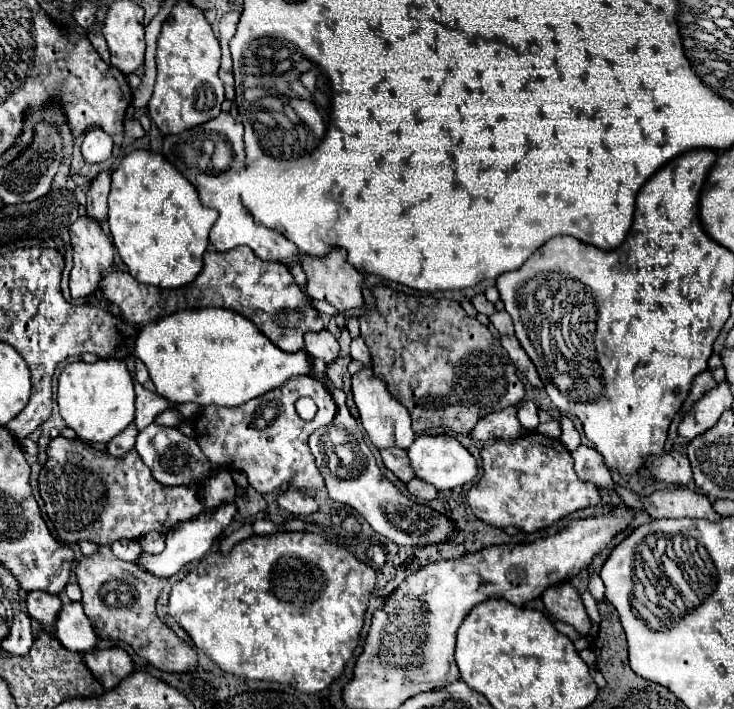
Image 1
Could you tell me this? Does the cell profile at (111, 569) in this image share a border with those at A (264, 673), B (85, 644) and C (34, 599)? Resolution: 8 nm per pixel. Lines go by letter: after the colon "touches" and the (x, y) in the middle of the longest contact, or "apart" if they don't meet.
A: touches (193, 646)
B: touches (89, 619)
C: apart

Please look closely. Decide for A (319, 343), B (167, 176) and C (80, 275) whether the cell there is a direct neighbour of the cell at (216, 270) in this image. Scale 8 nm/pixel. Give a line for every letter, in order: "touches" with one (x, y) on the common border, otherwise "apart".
A: touches (310, 331)
B: touches (167, 288)
C: touches (102, 278)

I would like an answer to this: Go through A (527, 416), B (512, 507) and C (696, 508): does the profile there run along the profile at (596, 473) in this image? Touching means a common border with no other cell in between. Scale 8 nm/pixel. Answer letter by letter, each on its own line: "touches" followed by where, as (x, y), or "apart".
A: apart
B: touches (580, 477)
C: touches (617, 494)

